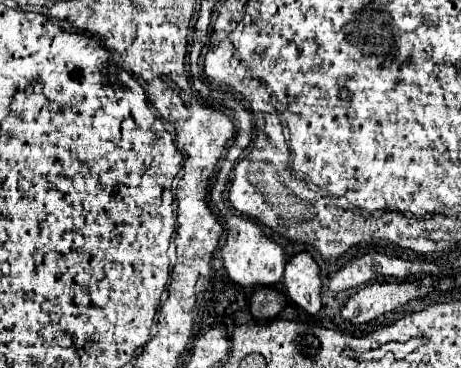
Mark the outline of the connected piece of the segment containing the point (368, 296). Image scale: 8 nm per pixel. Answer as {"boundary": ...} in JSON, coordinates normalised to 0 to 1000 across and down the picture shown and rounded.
{"boundary":[[[800,769],[757,807],[740,856],[761,878],[796,878],[883,818],[883,769]]]}

